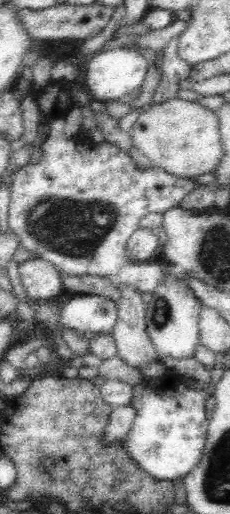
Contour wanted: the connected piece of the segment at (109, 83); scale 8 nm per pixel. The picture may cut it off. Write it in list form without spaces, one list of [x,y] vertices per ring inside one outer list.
[[[117,47],[95,55],[90,62],[86,63],[83,79],[92,100],[115,101],[141,87],[149,66],[141,49]]]

